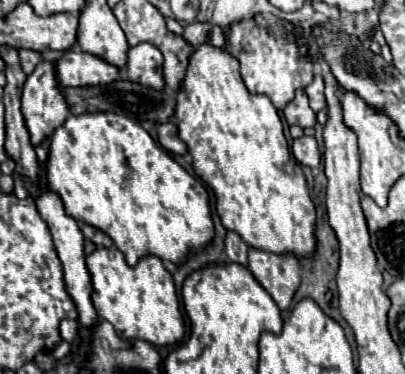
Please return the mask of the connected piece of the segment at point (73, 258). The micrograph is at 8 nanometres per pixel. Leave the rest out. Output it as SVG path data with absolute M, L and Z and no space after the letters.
M44 174L40 176L40 184L42 184L42 200L36 200L36 206L38 206L38 212L40 216L46 220L50 232L52 232L52 238L54 238L54 246L56 246L56 252L58 252L58 258L62 262L62 268L64 268L64 280L66 280L66 290L70 292L72 300L76 302L76 308L78 308L78 322L86 328L94 326L98 322L98 314L94 312L94 306L90 304L90 274L86 272L86 256L84 256L84 248L82 248L82 242L84 242L84 236L80 234L80 228L76 224L74 218L66 216L64 208L62 208L62 200L58 200L58 196L54 196L54 192L50 192L46 188L46 178Z

